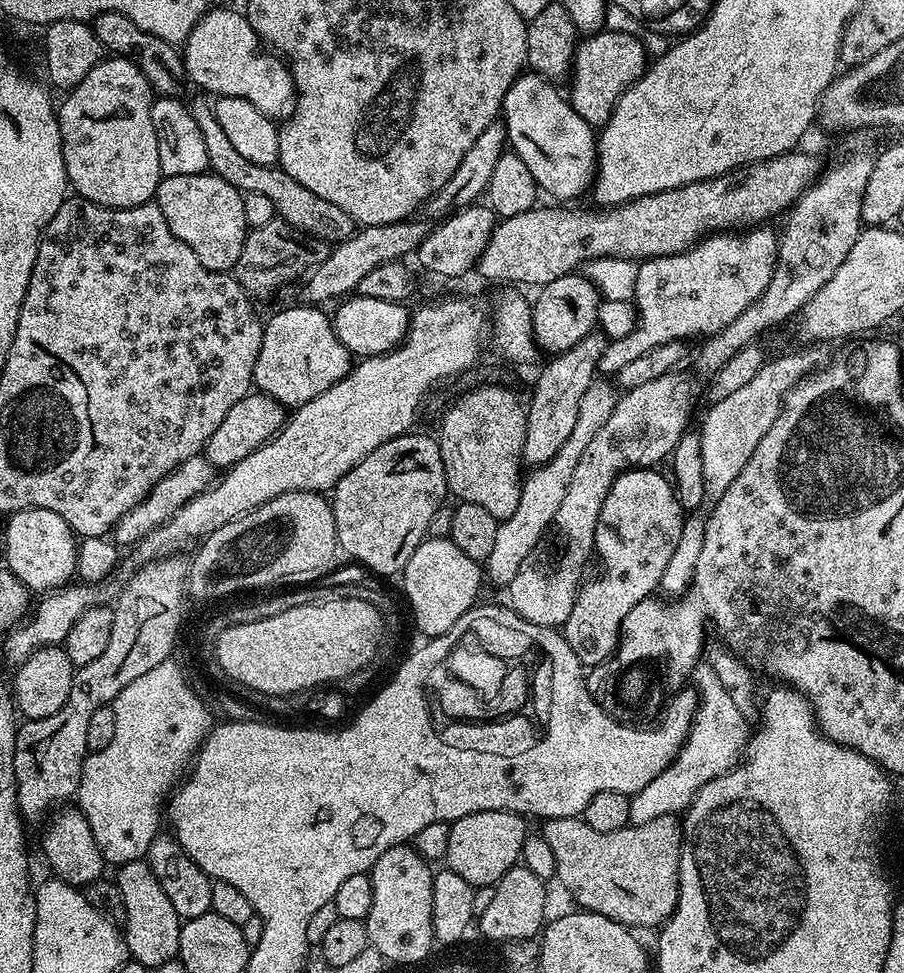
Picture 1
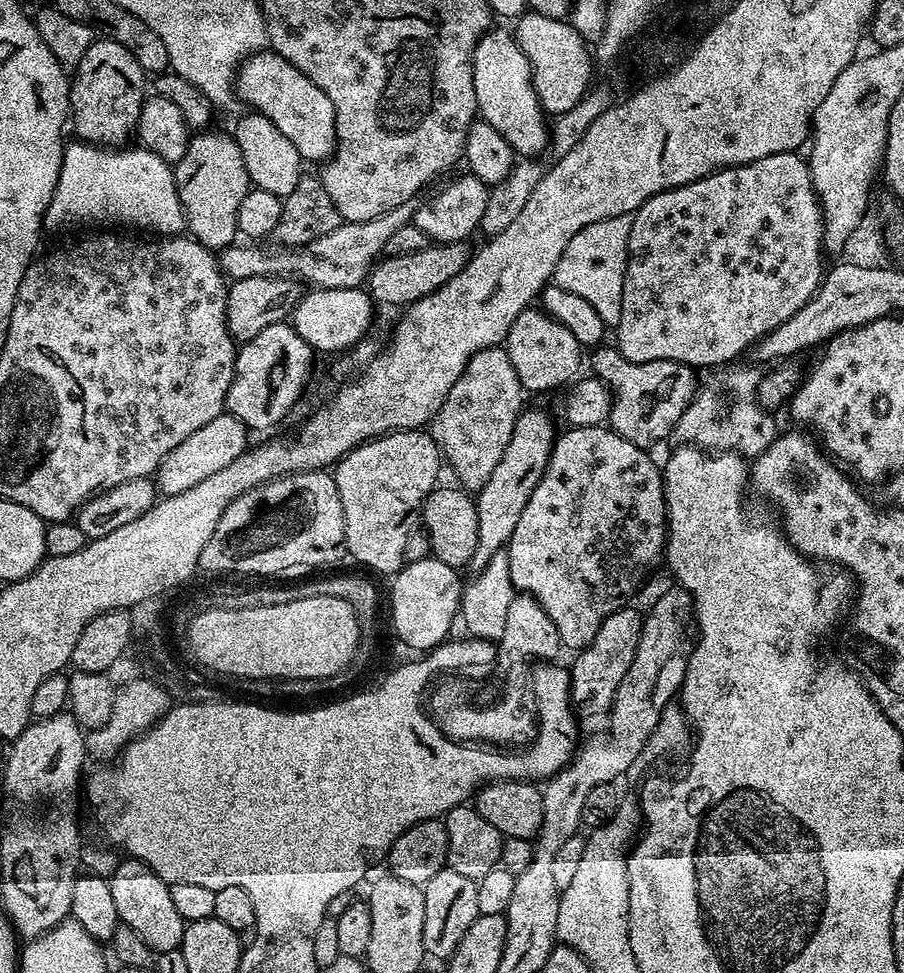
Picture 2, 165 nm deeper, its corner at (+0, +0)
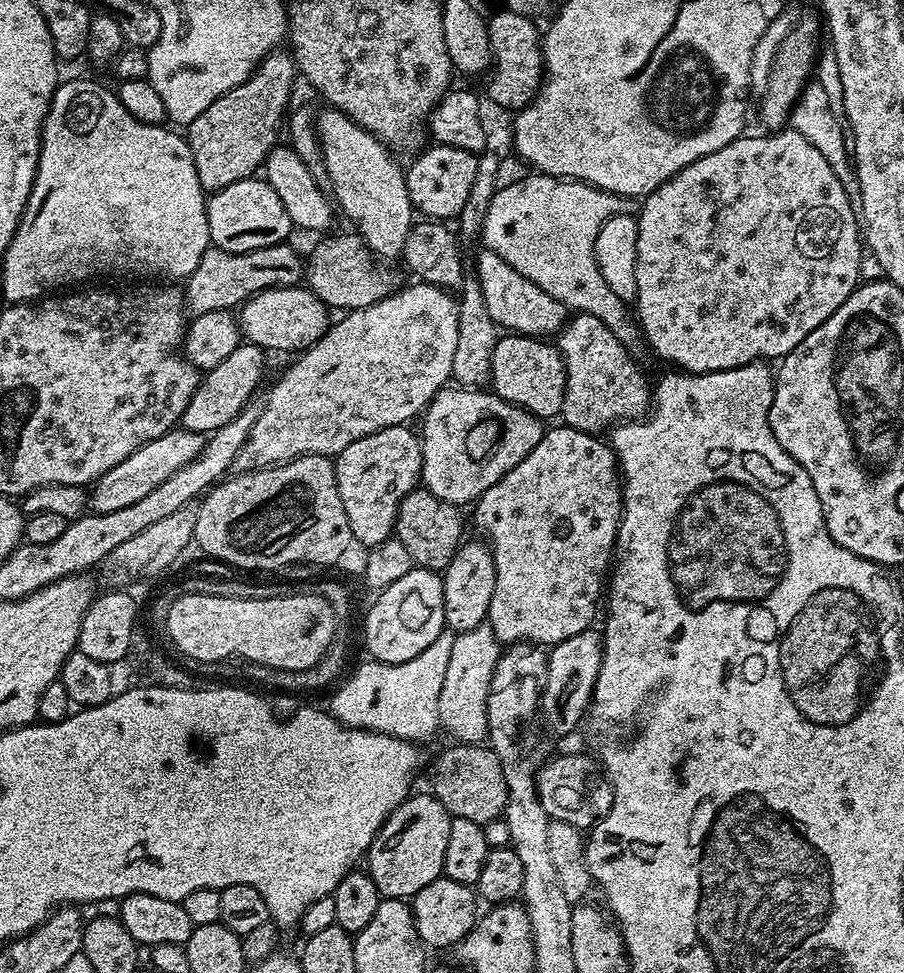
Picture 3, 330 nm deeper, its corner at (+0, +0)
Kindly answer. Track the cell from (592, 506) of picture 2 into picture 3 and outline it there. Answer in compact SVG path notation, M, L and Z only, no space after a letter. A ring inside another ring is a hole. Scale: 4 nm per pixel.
M559 426L560 428L549 427L545 431L542 442L538 442L538 446L534 446L534 450L530 450L530 454L526 458L522 458L522 462L518 462L518 466L514 466L514 470L510 470L505 476L500 479L498 483L494 486L490 486L490 490L486 490L480 496L479 500L475 501L474 509L476 508L476 524L485 532L488 537L486 537L487 543L490 545L492 550L492 557L494 558L494 566L496 567L496 581L494 582L494 598L490 598L490 610L488 611L488 619L486 623L492 627L496 639L500 641L501 645L507 646L509 644L518 644L521 642L531 642L534 644L539 644L541 646L551 646L562 642L566 638L574 638L574 634L582 634L582 630L593 627L594 621L592 619L596 616L596 603L601 603L602 593L606 588L606 577L610 572L610 565L614 560L614 553L616 550L616 535L620 529L620 518L624 515L624 489L622 487L622 477L620 475L620 466L616 459L616 454L612 450L611 443L605 442L604 444L600 441L601 437L599 435L590 432L579 432L573 428L567 426Z

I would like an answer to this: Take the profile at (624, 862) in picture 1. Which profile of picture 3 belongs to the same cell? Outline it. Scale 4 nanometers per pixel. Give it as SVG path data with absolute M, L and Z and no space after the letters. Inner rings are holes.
M459 742L451 746L453 748L446 749L432 764L431 795L446 806L452 817L470 818L470 822L483 825L501 819L508 801L508 787L498 757L488 746Z

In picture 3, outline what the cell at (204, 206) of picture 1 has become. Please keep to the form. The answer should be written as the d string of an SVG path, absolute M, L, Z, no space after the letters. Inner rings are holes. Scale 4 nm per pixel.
M284 50L274 51L256 67L250 78L246 78L246 82L234 86L234 90L210 102L210 106L206 106L206 110L202 110L202 114L198 114L198 118L194 118L194 122L187 125L186 139L194 158L194 170L198 170L198 182L205 193L217 192L234 182L251 180L261 171L264 157L277 147L276 127L279 124L281 127L285 119L284 107L292 96L292 83L295 80L298 80L298 73L291 55Z

